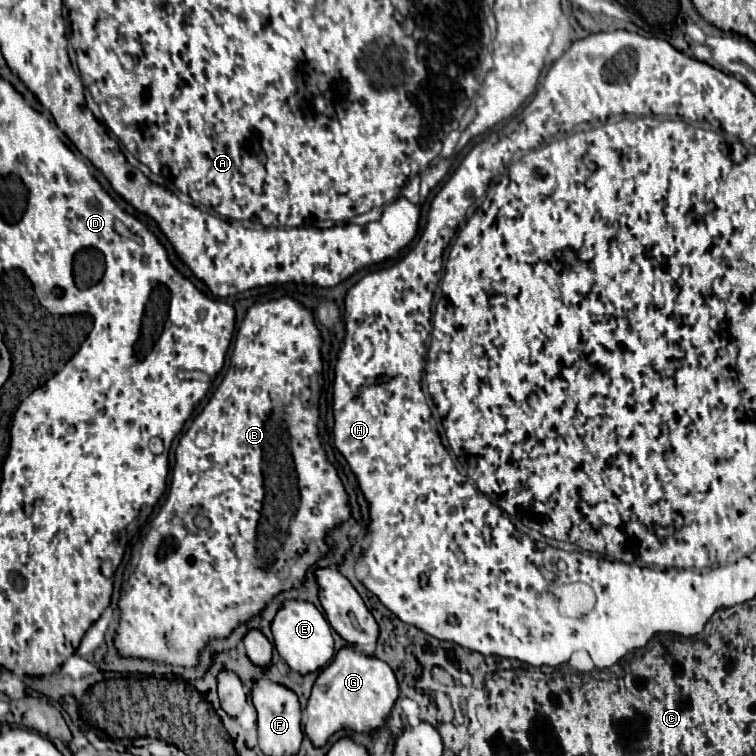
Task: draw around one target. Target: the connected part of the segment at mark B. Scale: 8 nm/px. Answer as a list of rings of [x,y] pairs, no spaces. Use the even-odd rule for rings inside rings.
[[[282,296],[276,300],[256,302],[248,308],[236,334],[234,350],[230,356],[230,368],[226,376],[222,378],[220,386],[210,396],[208,404],[192,420],[190,428],[182,434],[178,448],[174,452],[176,464],[172,468],[172,482],[170,482],[168,496],[164,504],[160,506],[160,512],[148,522],[148,528],[144,528],[140,542],[132,548],[132,560],[128,560],[124,568],[124,584],[122,584],[122,592],[118,600],[120,624],[114,636],[114,646],[120,656],[144,658],[148,662],[166,662],[172,666],[196,666],[200,662],[200,652],[206,644],[210,644],[212,640],[228,638],[240,624],[248,622],[252,616],[262,614],[274,596],[278,596],[284,590],[296,588],[296,584],[302,586],[306,582],[308,568],[312,568],[318,560],[328,556],[330,546],[326,544],[326,538],[330,536],[332,530],[336,530],[344,520],[350,518],[350,504],[348,504],[348,494],[344,490],[344,484],[338,478],[338,470],[332,464],[328,464],[326,452],[322,448],[320,432],[318,432],[318,420],[320,420],[318,398],[324,386],[320,348],[322,348],[322,336],[314,324],[314,314],[298,300],[290,296]],[[196,514],[208,514],[208,518],[212,520],[206,530],[198,530],[194,526]]]

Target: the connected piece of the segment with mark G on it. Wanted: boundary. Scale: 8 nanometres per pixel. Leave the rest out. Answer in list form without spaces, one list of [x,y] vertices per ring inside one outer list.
[[[342,648],[316,678],[312,696],[304,710],[304,732],[316,748],[326,746],[326,742],[332,740],[340,730],[370,734],[372,730],[378,730],[386,724],[398,696],[398,680],[386,662],[374,656],[362,656],[358,650]]]

